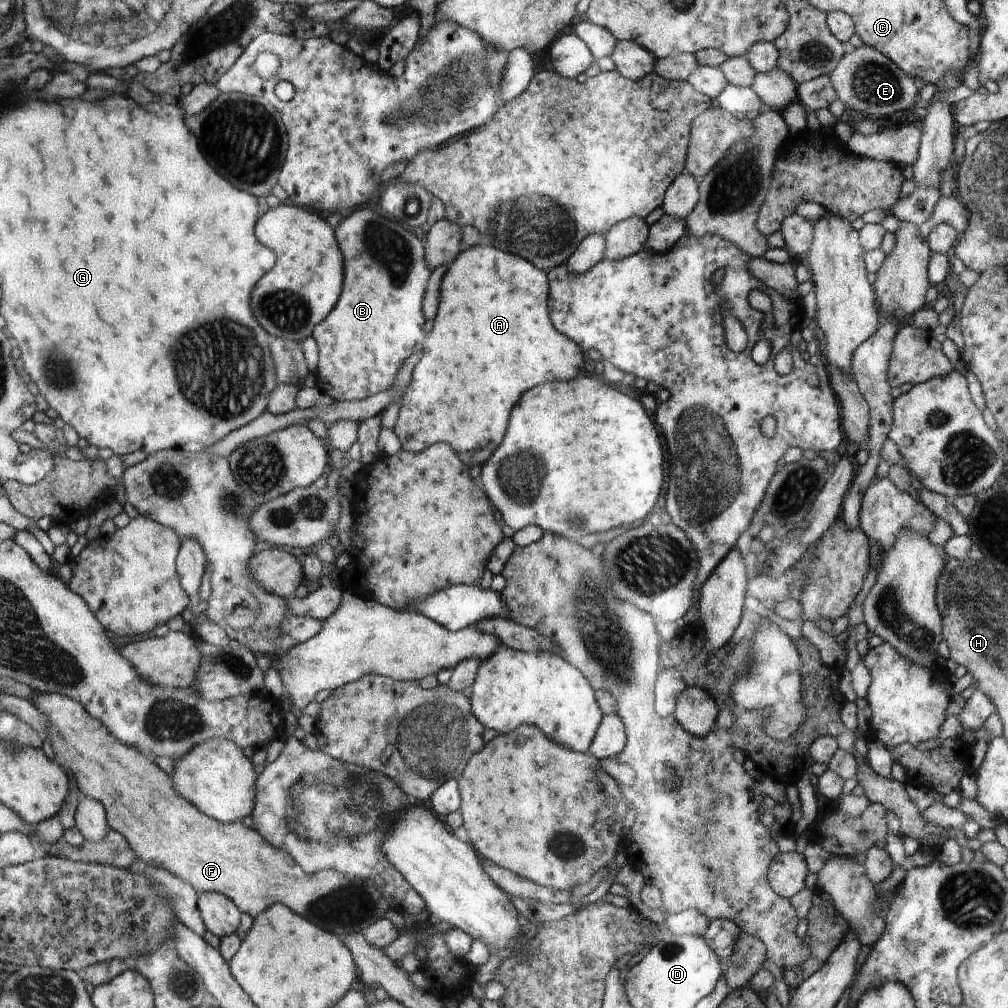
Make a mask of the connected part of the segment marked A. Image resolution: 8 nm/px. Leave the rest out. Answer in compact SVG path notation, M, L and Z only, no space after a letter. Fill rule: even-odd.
M474 246L474 248L468 247L464 252L462 250L458 253L456 260L449 265L450 270L444 273L442 278L442 284L440 284L440 306L438 306L438 316L434 320L434 328L432 332L426 336L426 342L422 344L422 358L420 362L416 364L414 368L414 378L411 383L405 388L403 395L401 396L399 415L394 425L393 431L398 440L401 442L401 448L407 451L422 452L429 448L429 446L436 445L436 442L446 442L450 446L454 446L454 450L458 450L458 454L466 456L466 462L470 462L470 466L474 464L484 464L490 454L500 446L502 438L504 438L504 432L506 432L506 426L508 426L508 416L510 416L510 410L516 406L518 398L542 384L542 382L550 382L550 380L572 380L578 376L582 364L584 364L584 356L582 356L581 346L576 346L574 342L570 342L570 338L566 338L564 334L558 334L550 322L550 316L548 316L548 278L546 278L546 272L534 268L528 260L520 260L518 256L514 254L506 254L502 250L496 250L492 246ZM474 452L486 452L484 458L472 458Z

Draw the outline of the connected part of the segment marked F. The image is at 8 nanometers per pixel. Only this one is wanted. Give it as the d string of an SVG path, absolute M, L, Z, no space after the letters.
M40 693L40 696L30 701L34 702L51 722L47 730L47 740L54 747L55 762L66 770L71 780L78 783L84 797L90 796L102 802L102 806L106 808L108 826L118 830L126 838L142 862L172 871L194 886L198 894L225 894L236 903L241 912L250 916L258 917L273 904L282 903L302 915L302 918L310 918L310 922L318 922L318 926L334 930L334 934L338 936L363 933L374 922L394 912L395 900L387 897L374 881L346 878L346 875L330 869L320 873L306 873L294 860L293 855L284 849L273 847L262 838L260 832L244 825L241 820L231 823L218 822L196 810L196 806L174 794L170 778L164 770L160 770L150 758L146 758L141 750L136 750L116 738L100 719L94 718L77 700L60 693Z

